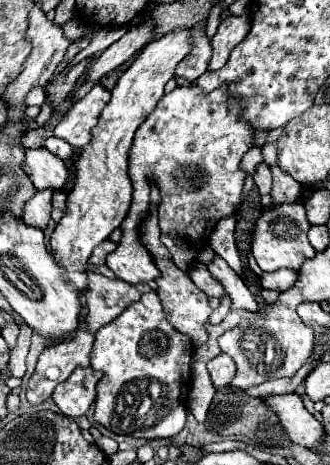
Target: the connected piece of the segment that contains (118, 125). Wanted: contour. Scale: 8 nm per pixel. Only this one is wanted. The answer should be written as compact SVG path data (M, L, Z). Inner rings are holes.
M191 28L173 30L171 34L149 42L111 90L111 100L103 108L97 126L91 130L89 146L79 152L75 162L75 184L67 194L67 210L49 240L53 260L65 270L67 286L77 292L85 292L89 288L87 260L93 248L109 238L109 234L123 222L127 208L131 206L133 186L127 174L127 158L133 134L147 114L155 110L165 84L175 76L177 64L191 52L191 48Z

